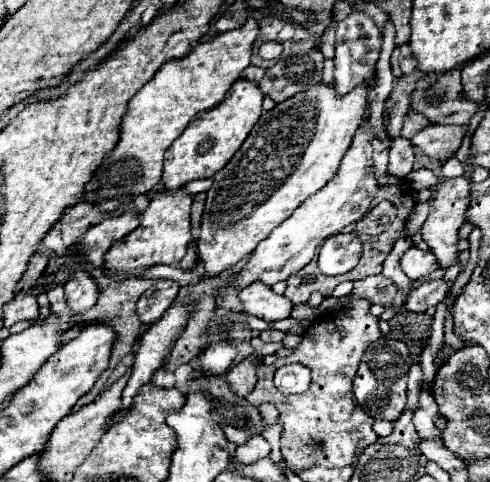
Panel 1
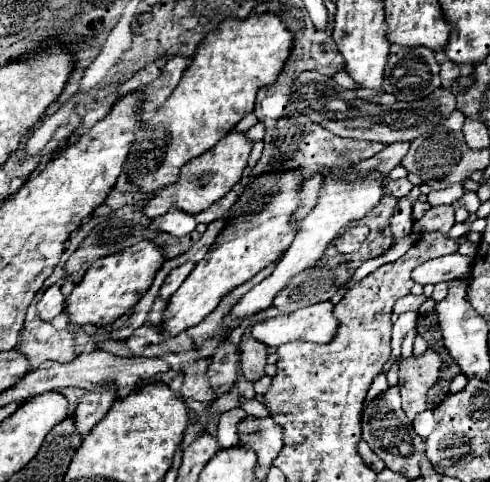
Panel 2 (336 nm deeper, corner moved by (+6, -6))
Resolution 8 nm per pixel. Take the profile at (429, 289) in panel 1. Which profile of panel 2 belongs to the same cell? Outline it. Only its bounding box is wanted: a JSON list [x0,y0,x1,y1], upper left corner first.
[394,294,426,314]

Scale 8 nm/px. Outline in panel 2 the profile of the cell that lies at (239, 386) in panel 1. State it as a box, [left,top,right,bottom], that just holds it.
[240,336,268,382]

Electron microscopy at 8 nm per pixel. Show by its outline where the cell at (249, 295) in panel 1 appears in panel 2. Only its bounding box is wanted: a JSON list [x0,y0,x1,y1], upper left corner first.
[252,302,338,348]

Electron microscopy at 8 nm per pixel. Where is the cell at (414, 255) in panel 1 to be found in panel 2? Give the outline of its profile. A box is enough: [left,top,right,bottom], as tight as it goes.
[412,252,472,284]

